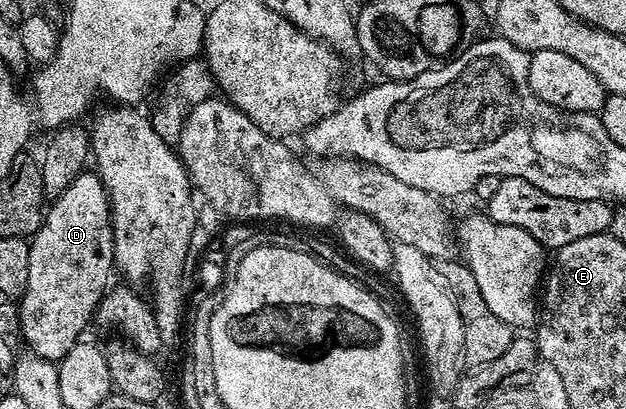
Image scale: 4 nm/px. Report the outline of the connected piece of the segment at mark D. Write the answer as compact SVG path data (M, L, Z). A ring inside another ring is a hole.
M84 171L79 177L72 179L72 183L59 197L49 202L42 226L29 238L29 243L28 287L18 305L20 337L29 352L57 363L64 355L68 355L71 347L85 334L82 332L85 331L86 324L92 321L98 302L111 284L110 272L113 274L116 269L110 200L97 172Z

